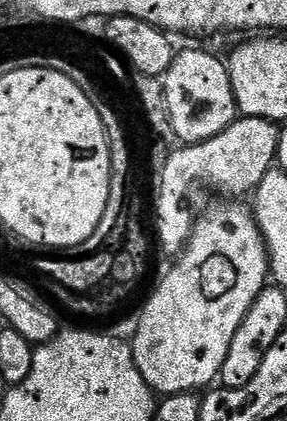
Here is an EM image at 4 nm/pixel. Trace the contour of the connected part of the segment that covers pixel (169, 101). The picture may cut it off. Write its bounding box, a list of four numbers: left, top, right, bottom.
[161,48,240,145]

